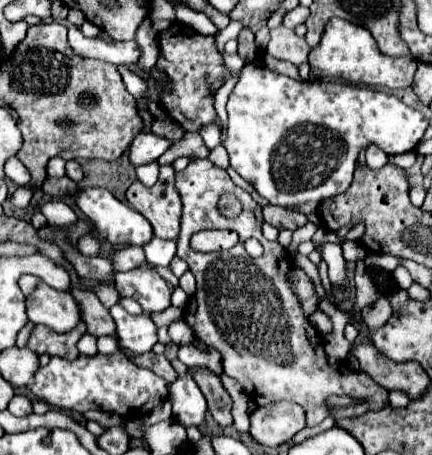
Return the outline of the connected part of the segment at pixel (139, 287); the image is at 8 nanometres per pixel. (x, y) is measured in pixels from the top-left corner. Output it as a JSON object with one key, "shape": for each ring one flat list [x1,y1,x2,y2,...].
{"shape":[[147,265,129,273,115,273,115,283,121,297,137,299,149,315,171,307,171,287]]}

